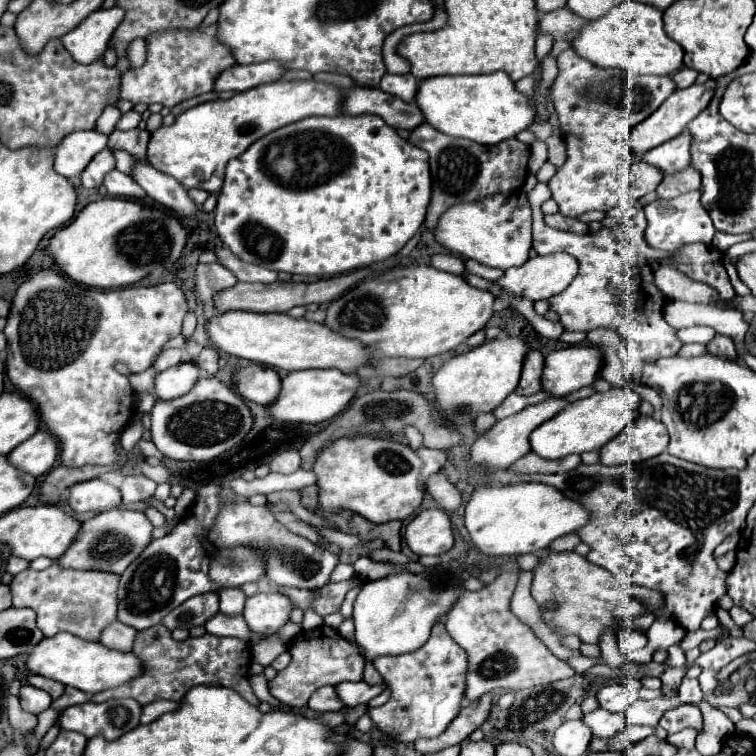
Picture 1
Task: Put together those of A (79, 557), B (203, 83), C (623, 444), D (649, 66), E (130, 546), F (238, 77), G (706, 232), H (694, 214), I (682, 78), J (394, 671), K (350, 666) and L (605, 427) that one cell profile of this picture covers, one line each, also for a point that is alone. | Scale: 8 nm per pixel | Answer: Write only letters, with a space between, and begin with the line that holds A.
A E
B
C
D
F
G H
I
J
K
L

